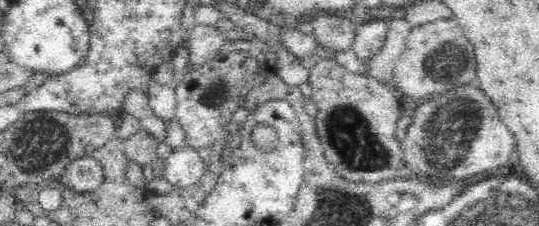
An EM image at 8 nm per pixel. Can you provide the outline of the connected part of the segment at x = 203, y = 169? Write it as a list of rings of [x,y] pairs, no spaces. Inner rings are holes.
[[[184,145],[173,150],[165,165],[164,177],[167,181],[173,186],[188,190],[207,173],[208,159],[201,156],[199,151]]]

